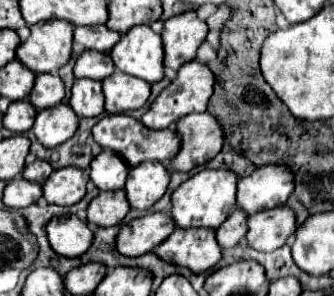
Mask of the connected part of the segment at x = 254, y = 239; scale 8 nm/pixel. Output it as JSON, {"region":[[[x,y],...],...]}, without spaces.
{"region":[[[271,208],[249,216],[247,220],[247,244],[259,252],[273,252],[281,248],[297,230],[295,214],[287,208]]]}

